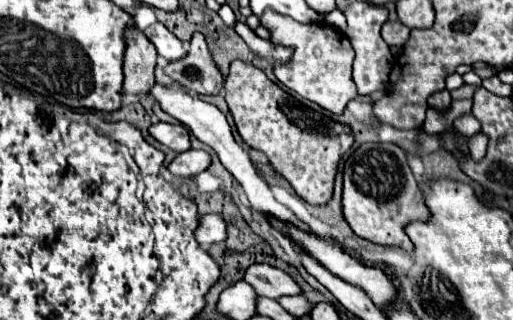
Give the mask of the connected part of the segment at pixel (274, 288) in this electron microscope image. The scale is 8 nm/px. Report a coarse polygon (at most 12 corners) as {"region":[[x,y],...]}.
{"region":[[251,265],[245,281],[261,297],[301,293],[289,273]]}

